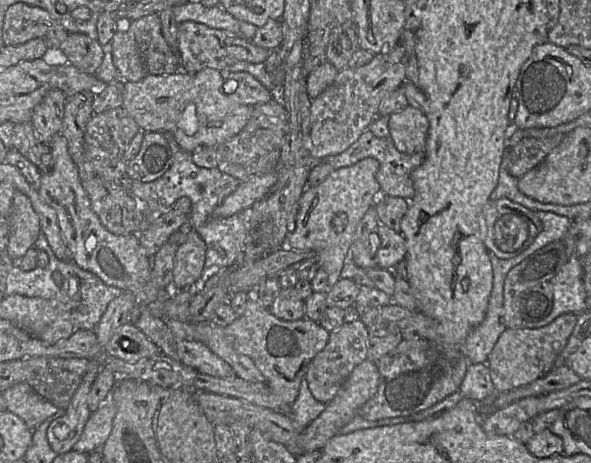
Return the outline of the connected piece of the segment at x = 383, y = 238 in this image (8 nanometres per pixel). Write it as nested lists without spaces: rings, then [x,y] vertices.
[[[379,224],[371,234],[371,242],[376,246],[376,261],[379,268],[392,271],[406,258],[406,242],[400,232]]]

